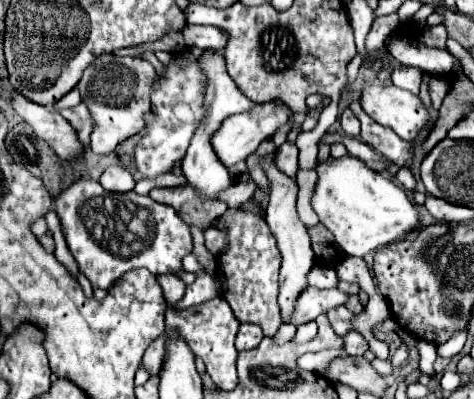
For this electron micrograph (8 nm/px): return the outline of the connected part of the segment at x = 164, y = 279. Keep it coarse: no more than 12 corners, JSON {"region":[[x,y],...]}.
{"region":[[171,274],[157,276],[167,306],[175,308],[187,284]]}

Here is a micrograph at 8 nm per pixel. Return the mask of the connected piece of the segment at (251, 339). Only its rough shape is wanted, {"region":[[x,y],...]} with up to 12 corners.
{"region":[[241,324],[237,350],[251,350],[263,340],[255,324]]}

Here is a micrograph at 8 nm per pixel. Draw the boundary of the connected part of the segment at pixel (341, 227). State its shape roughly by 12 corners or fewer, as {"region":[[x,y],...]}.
{"region":[[359,158],[317,162],[311,206],[347,256],[417,228]]}

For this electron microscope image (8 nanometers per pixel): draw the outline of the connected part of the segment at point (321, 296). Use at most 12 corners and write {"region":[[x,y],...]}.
{"region":[[307,286],[289,322],[299,326],[345,304],[339,288]]}

